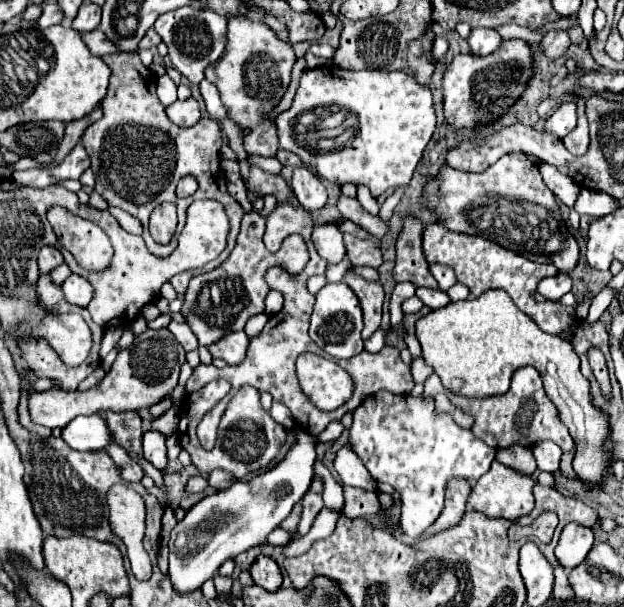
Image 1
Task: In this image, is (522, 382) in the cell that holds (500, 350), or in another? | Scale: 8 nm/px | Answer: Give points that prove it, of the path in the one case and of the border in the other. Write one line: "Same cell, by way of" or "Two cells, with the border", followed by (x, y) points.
Two cells, with the border (485, 398), (505, 394), (511, 388), (514, 371), (526, 365), (531, 365), (539, 371), (547, 396), (555, 405)

